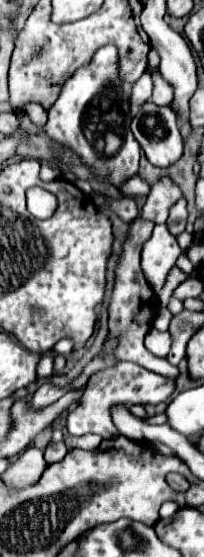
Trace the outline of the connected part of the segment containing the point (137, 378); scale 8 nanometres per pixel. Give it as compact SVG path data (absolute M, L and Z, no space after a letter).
M117 360L113 366L107 366L105 370L97 370L83 392L83 398L75 410L67 416L67 430L71 436L83 436L83 434L99 434L101 438L115 438L117 428L111 420L111 410L115 406L135 406L135 404L159 404L167 400L175 392L175 382L167 380L151 370L145 370L131 362Z

